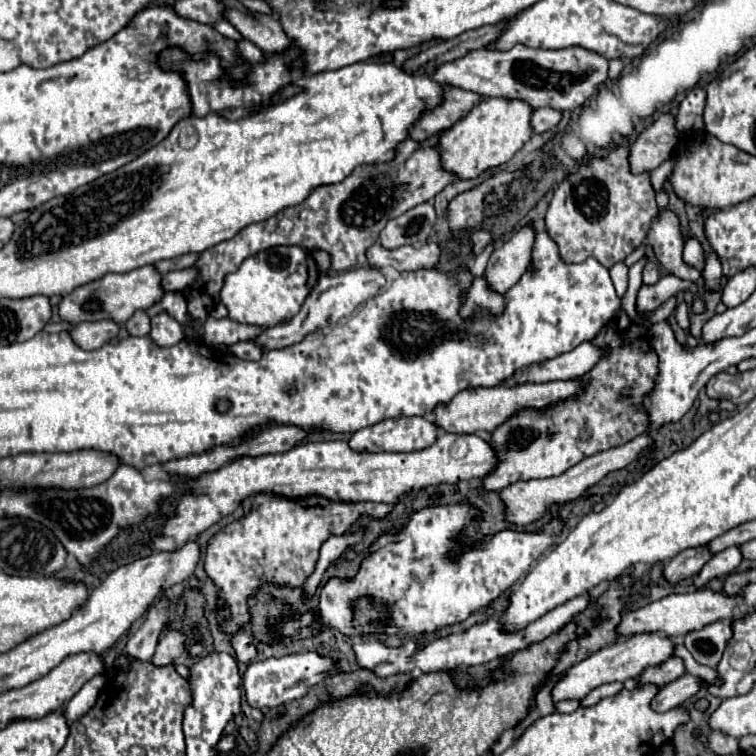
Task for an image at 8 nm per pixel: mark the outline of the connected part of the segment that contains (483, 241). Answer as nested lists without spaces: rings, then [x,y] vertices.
[[[475,231],[471,235],[471,243],[473,243],[473,253],[481,253],[485,249],[485,245],[491,241],[491,235],[487,231]]]

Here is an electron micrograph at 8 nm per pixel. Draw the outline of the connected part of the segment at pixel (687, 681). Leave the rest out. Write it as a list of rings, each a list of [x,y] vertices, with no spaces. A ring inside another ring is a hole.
[[[685,673],[683,677],[675,679],[673,683],[667,683],[657,697],[651,701],[651,707],[655,711],[669,711],[679,707],[681,703],[685,703],[689,697],[693,697],[699,689],[703,687],[703,679],[701,677],[693,677],[689,673]]]

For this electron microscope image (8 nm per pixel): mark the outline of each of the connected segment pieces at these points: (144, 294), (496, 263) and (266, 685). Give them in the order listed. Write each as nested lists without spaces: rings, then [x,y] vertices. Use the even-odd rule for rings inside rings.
[[[145,265],[123,275],[109,273],[103,279],[81,285],[69,295],[65,295],[63,301],[59,303],[59,317],[71,325],[85,323],[85,321],[99,321],[99,319],[113,319],[115,323],[125,323],[135,311],[147,309],[161,299],[163,289],[159,281],[161,275],[155,271],[153,265]]]
[[[523,227],[513,233],[509,241],[495,245],[495,251],[491,253],[485,269],[485,281],[491,291],[505,295],[521,279],[531,263],[533,239],[535,231]]]
[[[297,653],[297,655],[279,657],[279,659],[265,659],[265,661],[251,663],[243,673],[245,699],[255,709],[279,707],[287,701],[303,697],[307,689],[319,683],[325,677],[325,673],[331,669],[333,669],[333,663],[325,657],[319,657],[317,653]]]

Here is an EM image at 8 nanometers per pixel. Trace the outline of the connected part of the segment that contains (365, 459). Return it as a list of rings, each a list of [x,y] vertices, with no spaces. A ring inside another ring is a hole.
[[[445,433],[431,447],[421,449],[421,451],[411,451],[411,453],[361,453],[361,451],[353,451],[347,441],[329,441],[329,443],[303,443],[285,453],[269,453],[269,455],[259,455],[259,457],[245,455],[245,457],[235,459],[233,463],[227,463],[219,471],[201,475],[195,483],[191,483],[191,491],[195,493],[187,493],[181,497],[181,501],[175,505],[177,515],[165,523],[163,535],[151,543],[151,549],[167,551],[167,553],[179,551],[189,541],[193,541],[197,535],[201,535],[205,529],[215,525],[219,519],[233,513],[235,507],[245,497],[253,497],[255,493],[263,493],[263,491],[271,491],[271,493],[291,497],[291,499],[315,493],[331,501],[397,503],[399,497],[405,493],[419,491],[421,487],[429,487],[429,485],[459,483],[463,479],[483,477],[487,475],[487,471],[491,471],[491,467],[495,467],[495,453],[491,451],[487,441],[483,441],[477,435],[453,435],[453,433]]]

